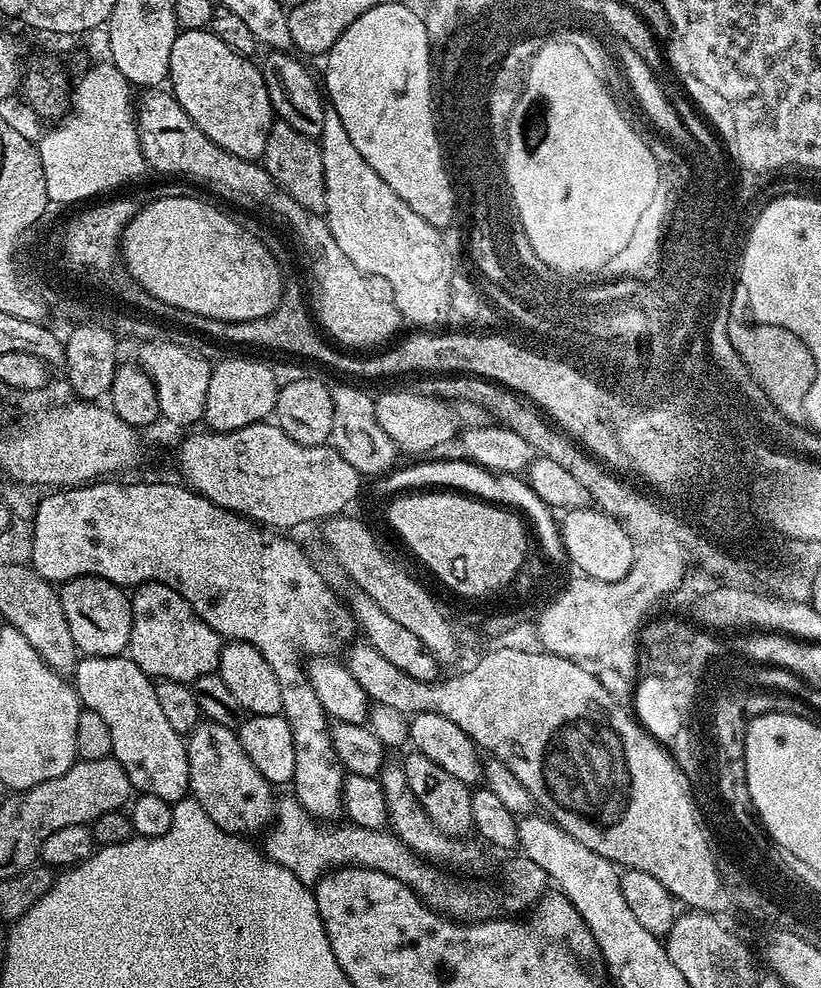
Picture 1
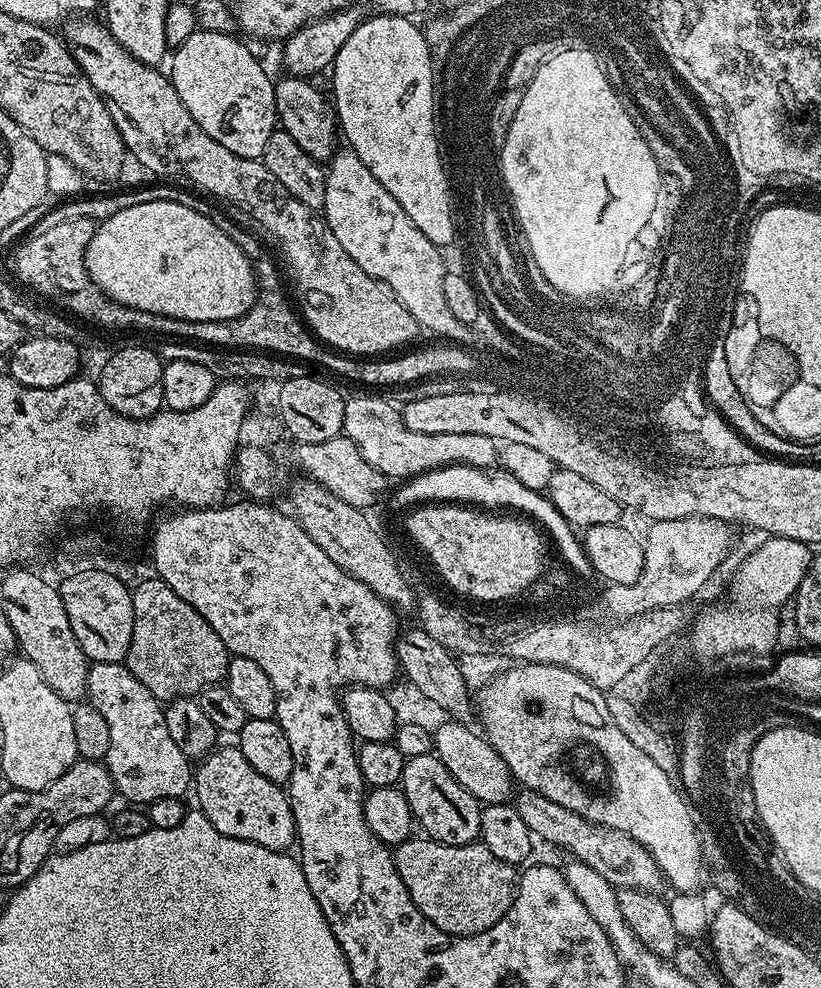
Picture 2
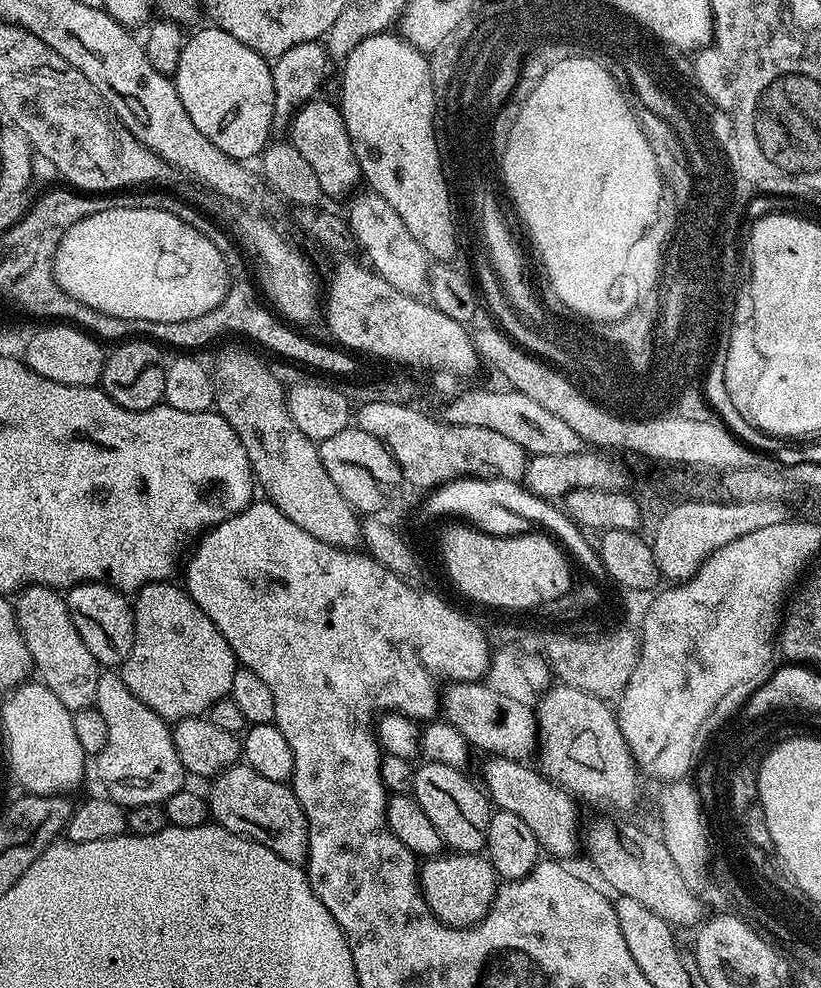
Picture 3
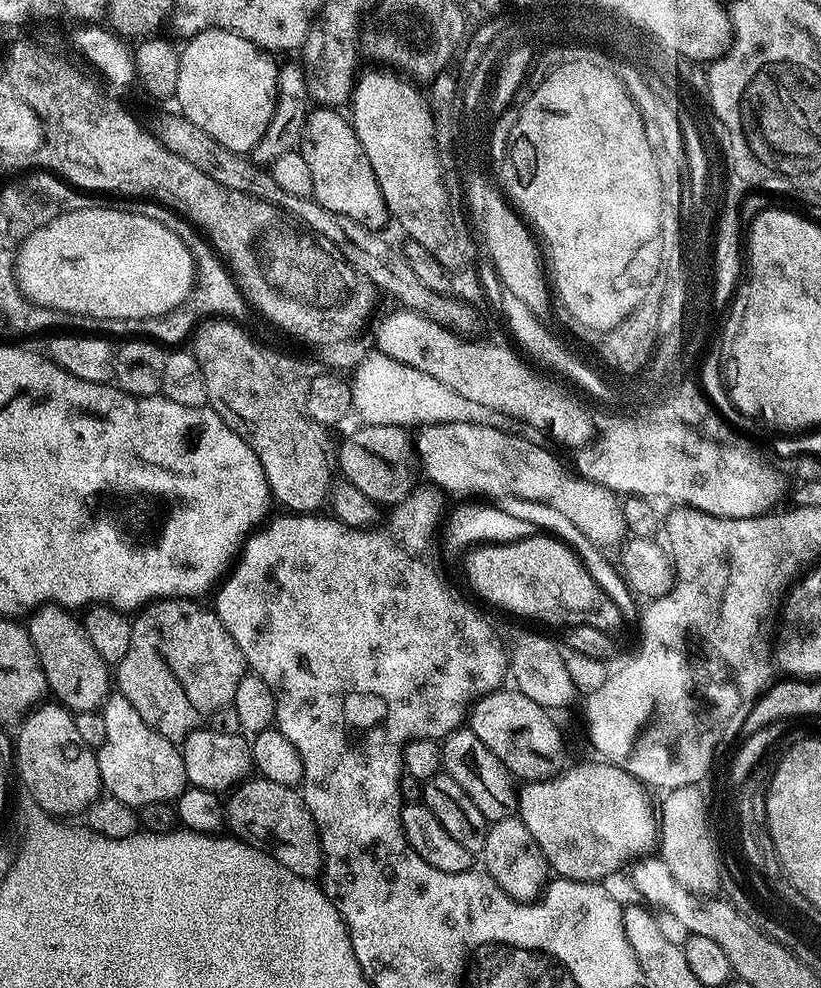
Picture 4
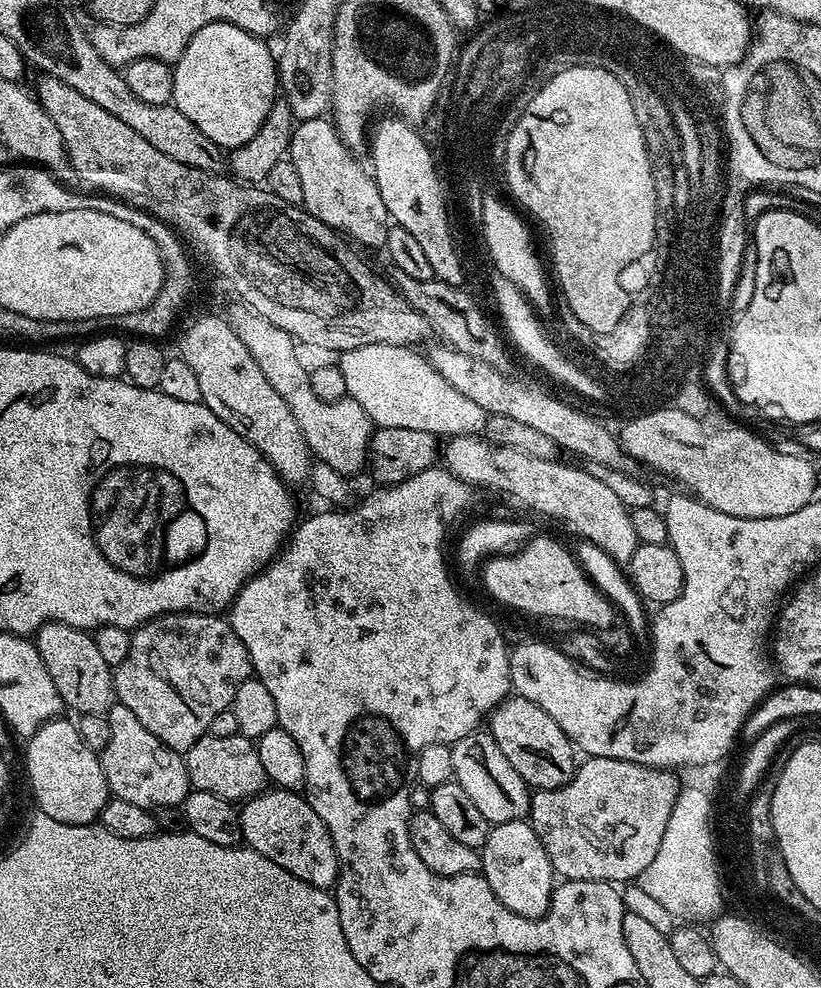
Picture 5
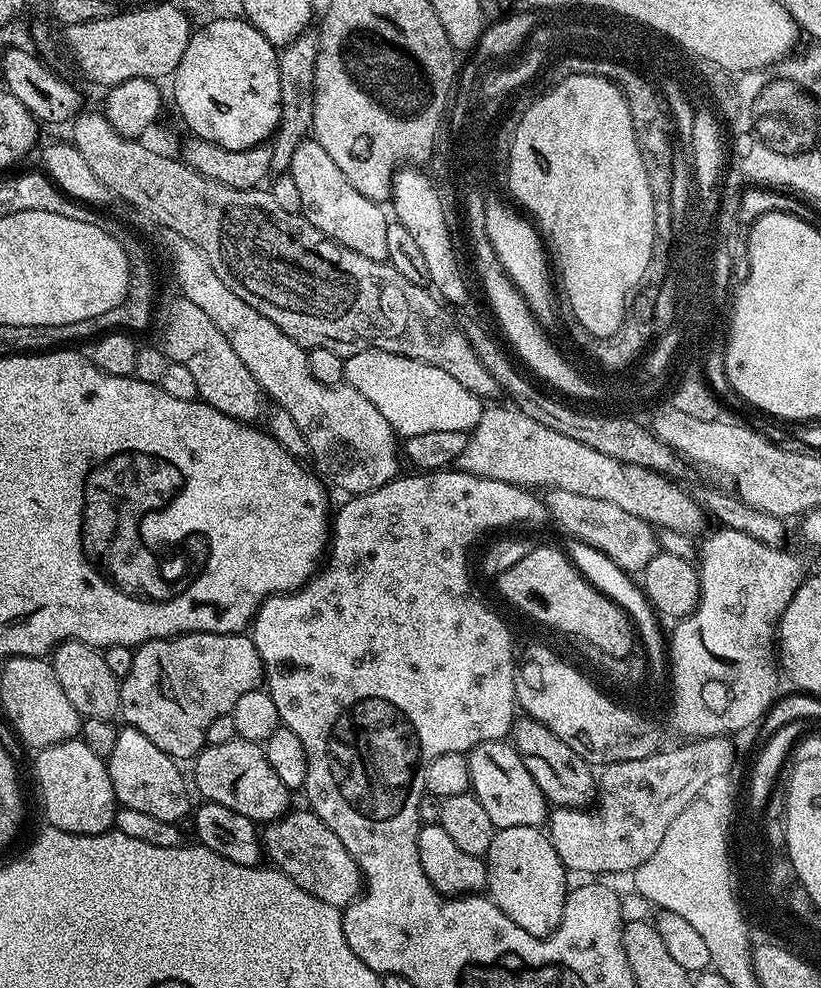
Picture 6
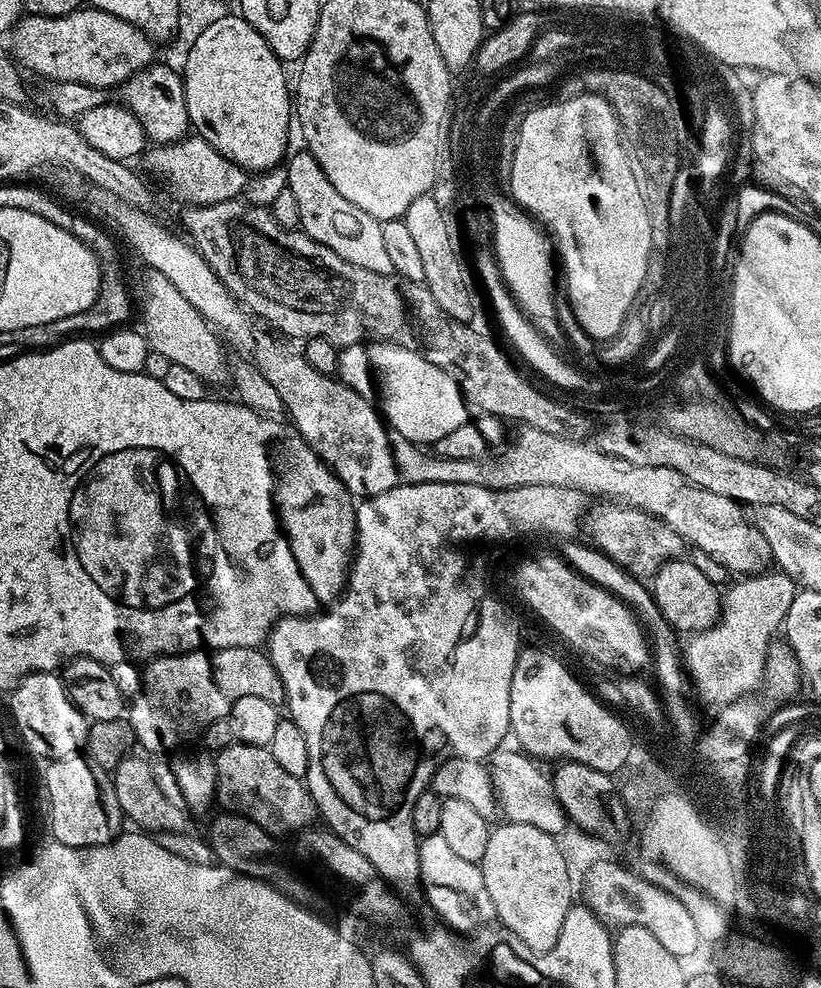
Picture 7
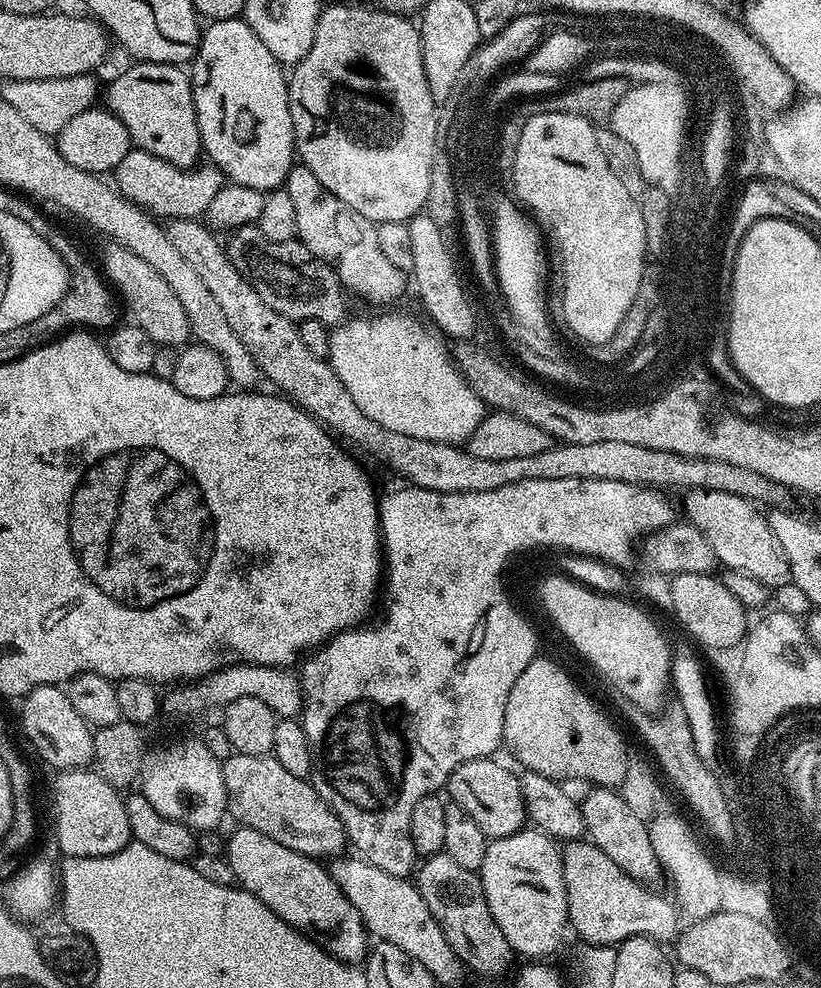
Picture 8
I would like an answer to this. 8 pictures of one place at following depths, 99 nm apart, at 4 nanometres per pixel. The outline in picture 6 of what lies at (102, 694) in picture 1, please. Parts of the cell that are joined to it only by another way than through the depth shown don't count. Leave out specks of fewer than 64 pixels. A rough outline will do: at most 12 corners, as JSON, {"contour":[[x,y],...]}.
{"contour":[[142,730],[106,763],[117,805],[180,824],[193,811],[181,765]]}

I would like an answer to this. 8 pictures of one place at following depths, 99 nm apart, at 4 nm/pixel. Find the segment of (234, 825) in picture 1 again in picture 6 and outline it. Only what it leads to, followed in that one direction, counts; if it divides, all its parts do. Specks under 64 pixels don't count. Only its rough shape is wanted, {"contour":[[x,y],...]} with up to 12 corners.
{"contour":[[311,810],[262,828],[262,852],[306,894],[345,909],[360,867]]}

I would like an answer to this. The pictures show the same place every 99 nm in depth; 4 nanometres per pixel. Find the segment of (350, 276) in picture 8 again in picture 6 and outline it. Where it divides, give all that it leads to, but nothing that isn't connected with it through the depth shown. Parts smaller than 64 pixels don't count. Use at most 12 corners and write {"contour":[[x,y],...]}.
{"contour":[[314,138],[287,175],[329,240],[387,260],[390,216],[350,186]]}

